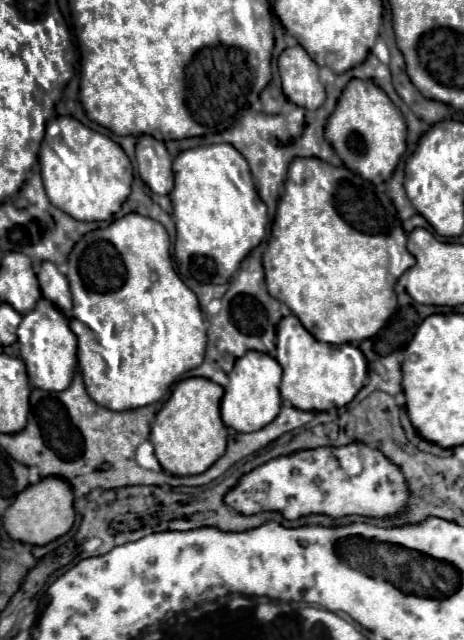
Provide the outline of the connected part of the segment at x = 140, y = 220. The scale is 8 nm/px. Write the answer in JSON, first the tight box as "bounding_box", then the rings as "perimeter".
{"bounding_box":[66,214,206,410],"perimeter":[[[126,214],[110,226],[98,228],[98,232],[88,232],[70,252],[66,276],[74,300],[69,326],[78,338],[78,364],[86,390],[96,404],[108,410],[132,410],[158,402],[170,392],[178,376],[202,364],[206,320],[194,292],[172,268],[170,240],[160,222],[140,214]]]}

